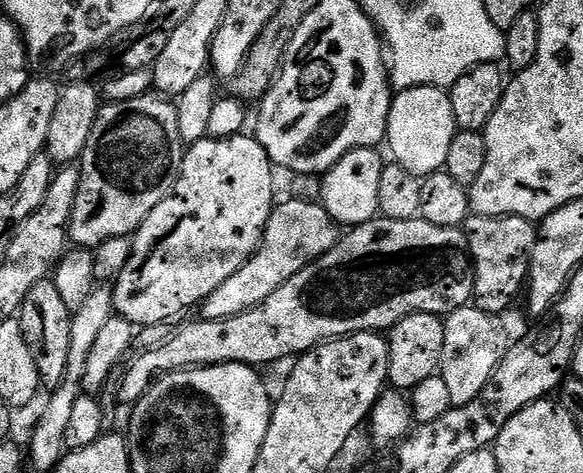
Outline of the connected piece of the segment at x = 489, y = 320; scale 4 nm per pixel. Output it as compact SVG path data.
M476 307L456 309L444 318L439 375L449 390L454 407L476 401L497 377L499 363L508 355L511 344L511 336L501 320L498 314L485 313Z

